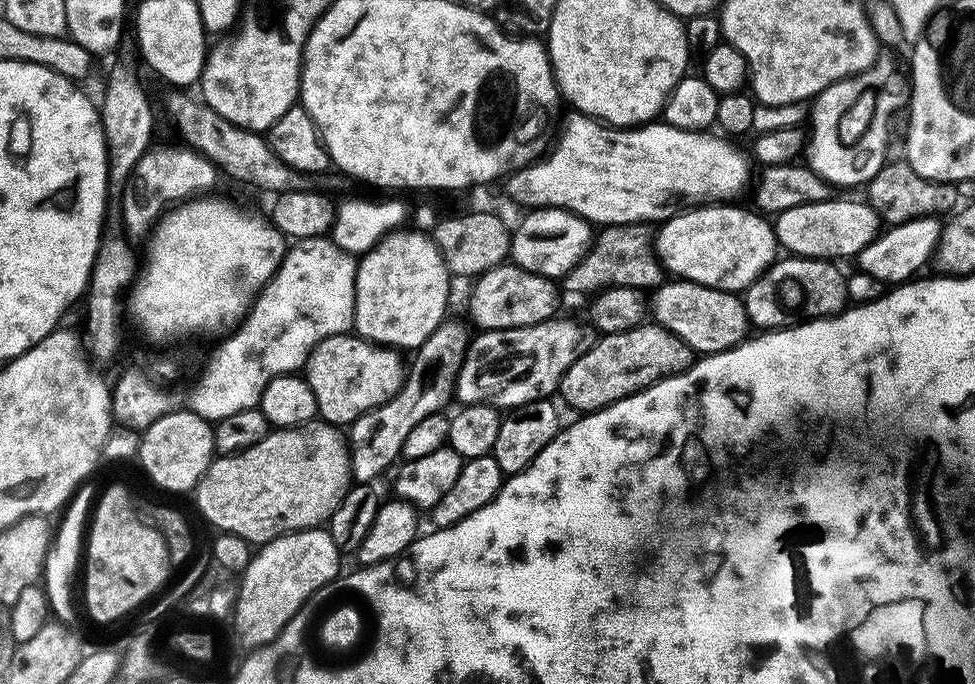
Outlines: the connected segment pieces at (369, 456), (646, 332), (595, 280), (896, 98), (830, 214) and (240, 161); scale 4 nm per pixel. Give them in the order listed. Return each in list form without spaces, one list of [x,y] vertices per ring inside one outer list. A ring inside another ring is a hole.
[[[452,318],[445,319],[415,353],[416,361],[410,364],[410,371],[400,393],[380,408],[366,412],[352,422],[348,441],[349,452],[352,453],[352,475],[357,483],[375,481],[375,476],[382,475],[392,463],[395,465],[402,450],[402,442],[406,442],[406,434],[410,434],[410,430],[414,430],[422,418],[430,418],[430,414],[445,407],[443,404],[448,399],[453,399],[456,377],[460,375],[469,343],[467,335],[456,336],[456,324]]]
[[[645,322],[621,332],[601,335],[589,348],[572,363],[564,375],[559,377],[558,392],[581,414],[596,412],[618,402],[624,396],[633,396],[659,380],[685,372],[694,363],[692,347],[678,334],[663,328],[655,322]]]
[[[647,223],[639,224],[610,224],[601,227],[595,233],[591,248],[588,249],[578,262],[578,266],[574,266],[574,270],[570,270],[562,277],[562,288],[565,293],[568,292],[588,292],[587,294],[595,294],[603,292],[605,288],[643,288],[645,290],[655,290],[665,283],[666,269],[660,262],[660,257],[656,252],[656,241],[654,232]]]
[[[881,55],[871,68],[859,73],[855,78],[840,80],[837,84],[831,84],[829,88],[822,90],[819,96],[815,97],[810,108],[810,123],[812,122],[810,166],[812,169],[833,186],[840,185],[848,188],[858,184],[866,186],[886,163],[884,151],[888,148],[888,123],[891,122],[892,115],[900,107],[903,109],[909,100],[909,77],[905,73],[903,76],[899,66],[890,57],[884,55]],[[863,92],[876,92],[876,101],[872,104],[872,117],[869,118],[864,133],[849,148],[843,148],[840,145],[840,123],[843,122],[844,115],[859,102]]]
[[[833,198],[817,204],[799,204],[775,217],[776,238],[785,253],[796,258],[840,258],[855,257],[882,231],[880,215],[872,205],[860,200]]]
[[[183,91],[173,92],[176,93],[168,100],[168,112],[185,140],[183,143],[207,158],[223,175],[225,172],[226,175],[233,176],[244,184],[253,184],[264,192],[272,192],[271,194],[311,192],[325,187],[323,175],[315,172],[299,172],[286,166],[286,162],[282,162],[282,158],[274,154],[274,150],[261,133],[231,124],[229,120],[222,118],[222,114],[218,114],[210,105],[204,103],[203,99],[191,100],[190,97],[180,93]]]

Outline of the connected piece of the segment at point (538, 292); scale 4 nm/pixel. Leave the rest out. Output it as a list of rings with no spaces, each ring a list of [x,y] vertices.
[[[505,262],[483,272],[472,288],[472,316],[476,319],[477,329],[525,328],[553,319],[560,308],[561,289],[555,279],[539,276],[519,268],[517,264]]]

